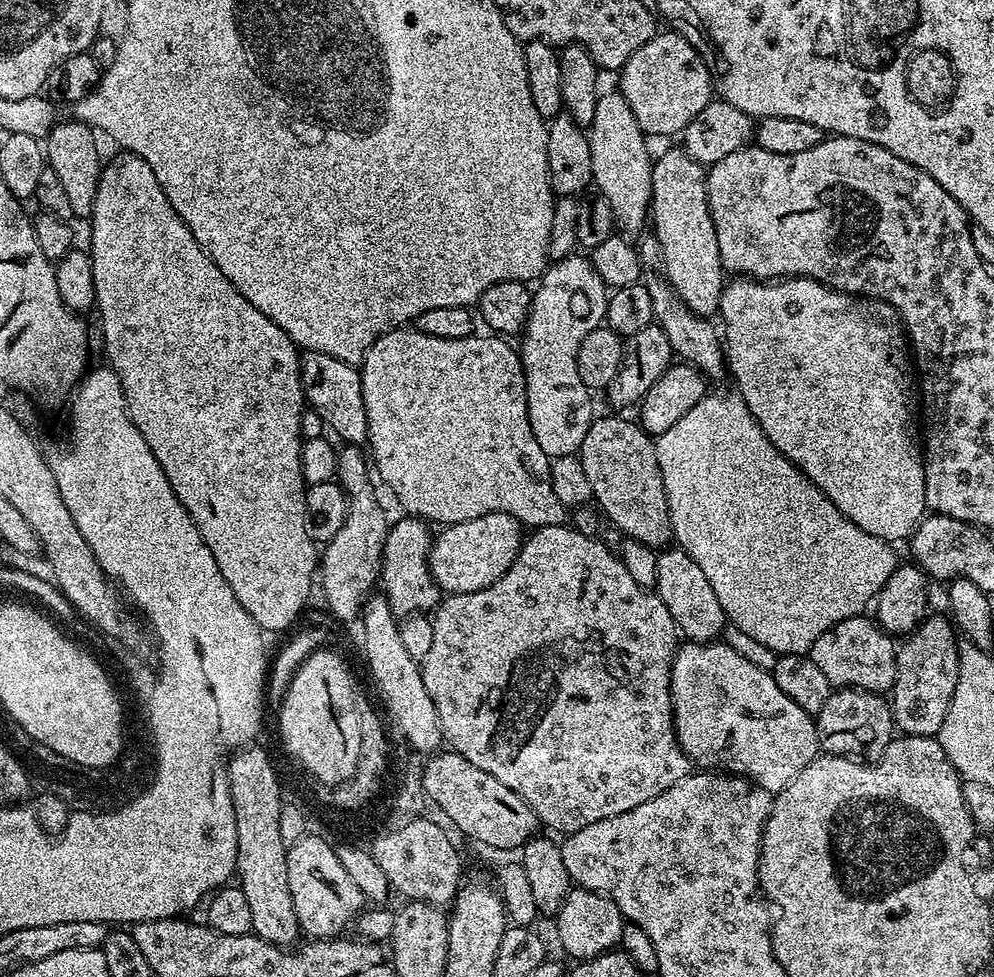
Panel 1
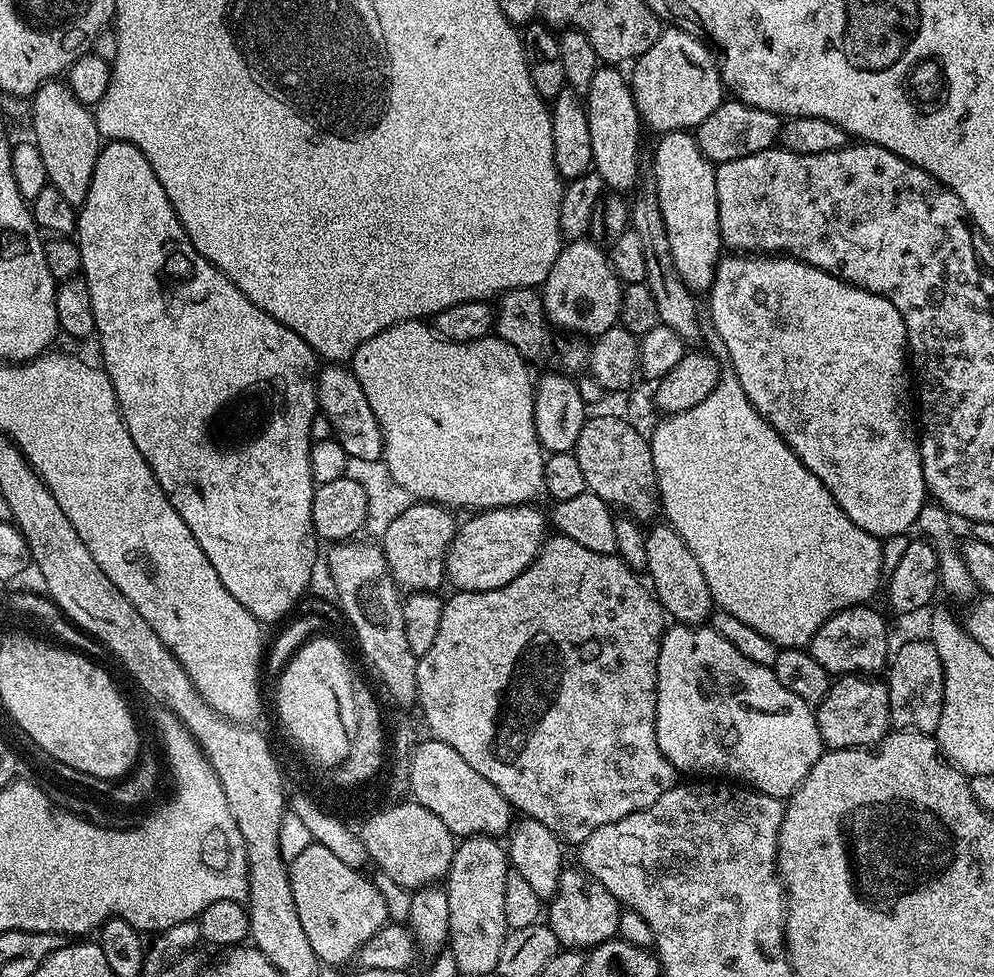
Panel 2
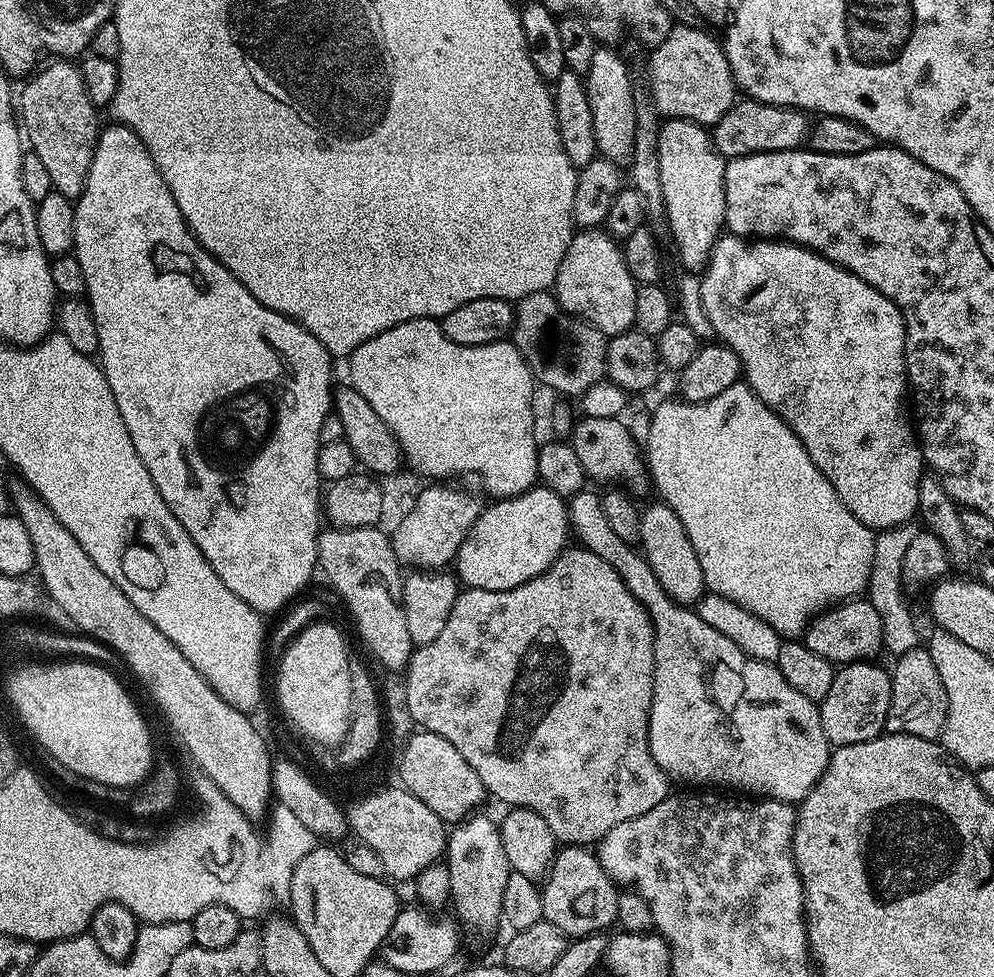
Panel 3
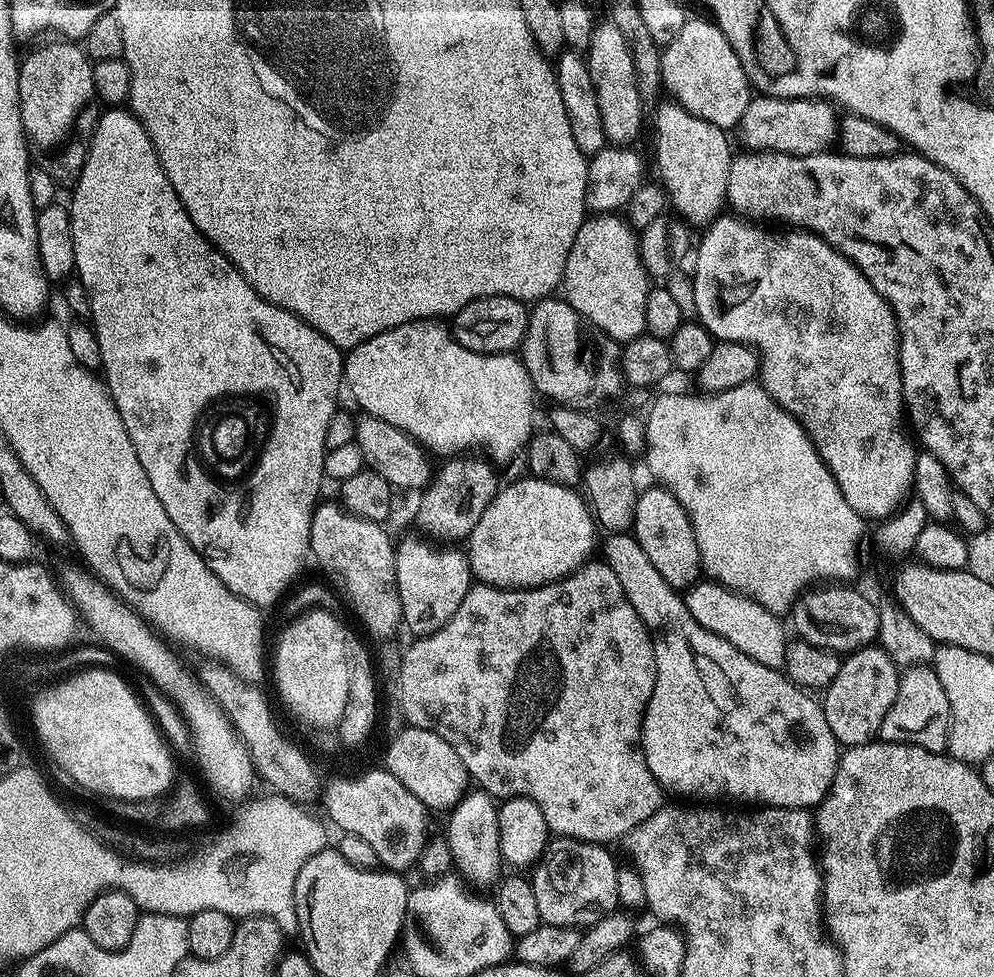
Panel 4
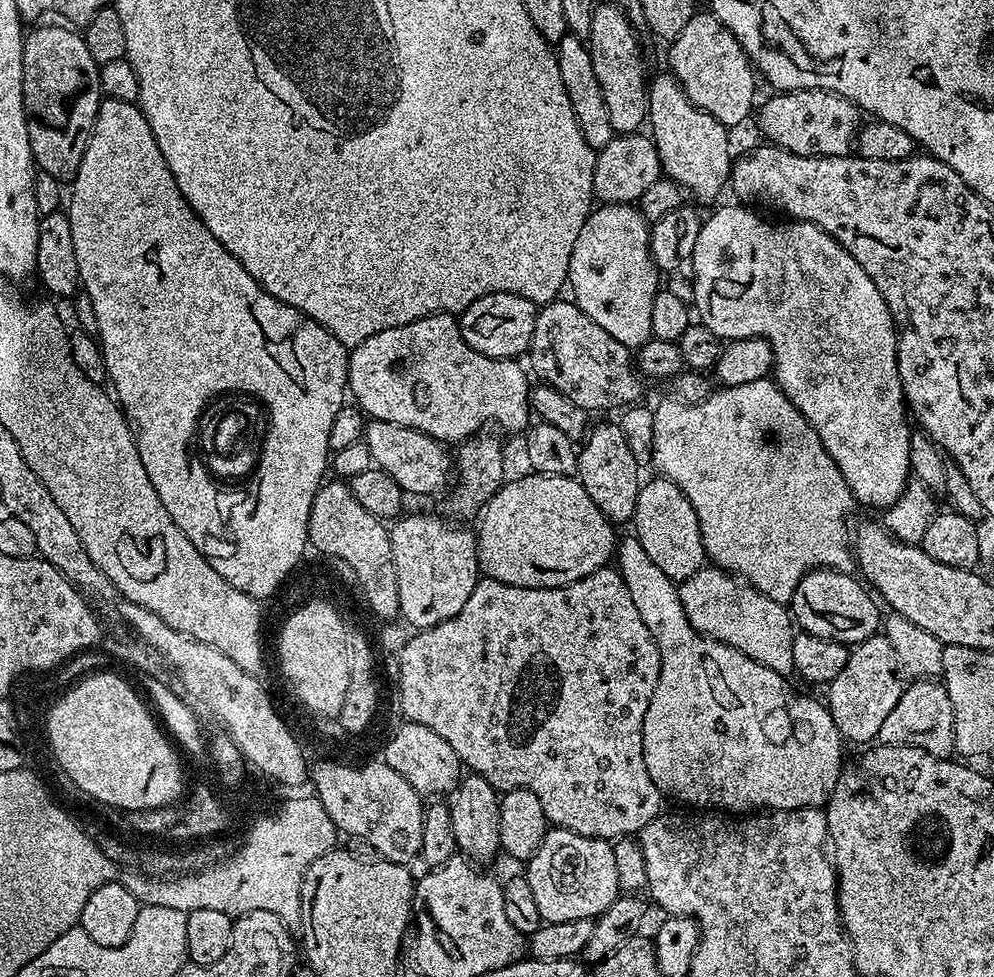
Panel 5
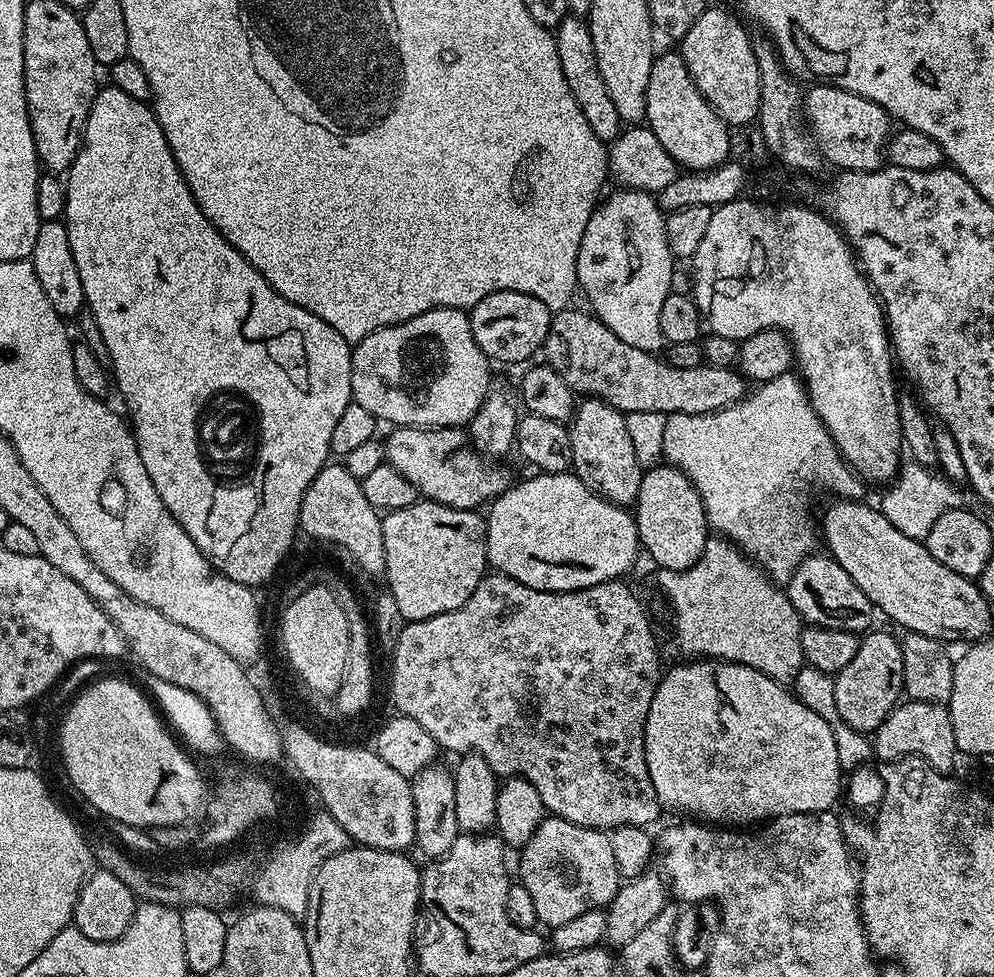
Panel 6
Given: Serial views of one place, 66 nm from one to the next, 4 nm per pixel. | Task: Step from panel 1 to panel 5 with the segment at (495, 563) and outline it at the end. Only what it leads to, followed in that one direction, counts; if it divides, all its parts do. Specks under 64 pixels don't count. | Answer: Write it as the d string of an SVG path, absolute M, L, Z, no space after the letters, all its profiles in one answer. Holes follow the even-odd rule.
M527 475L505 482L482 509L476 532L481 573L515 588L561 588L605 567L616 550L617 529L590 502L579 479Z

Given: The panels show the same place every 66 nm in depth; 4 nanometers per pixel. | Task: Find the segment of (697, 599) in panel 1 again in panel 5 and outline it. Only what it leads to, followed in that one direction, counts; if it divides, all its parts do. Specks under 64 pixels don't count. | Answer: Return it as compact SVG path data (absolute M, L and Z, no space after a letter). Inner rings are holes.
M663 478L655 479L645 479L640 485L634 517L634 534L638 542L642 542L642 550L646 550L650 562L654 562L654 566L659 566L666 578L683 582L689 580L706 564L698 514L694 506L690 506L690 498L686 498L686 494L682 494L682 490L674 486L674 482Z

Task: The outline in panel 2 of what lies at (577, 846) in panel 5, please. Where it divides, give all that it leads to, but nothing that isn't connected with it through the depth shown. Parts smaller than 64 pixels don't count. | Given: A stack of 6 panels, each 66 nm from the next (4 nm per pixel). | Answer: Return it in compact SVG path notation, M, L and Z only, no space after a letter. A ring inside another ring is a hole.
M568 866L560 873L558 890L547 905L546 922L565 949L591 950L617 935L621 911L622 905L610 890L606 890L606 886L602 886L602 882L585 874L579 867Z

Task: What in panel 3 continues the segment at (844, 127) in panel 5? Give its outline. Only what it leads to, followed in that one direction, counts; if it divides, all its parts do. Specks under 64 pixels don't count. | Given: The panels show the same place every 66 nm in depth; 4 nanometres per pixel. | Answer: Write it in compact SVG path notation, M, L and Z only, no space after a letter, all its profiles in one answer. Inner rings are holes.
M740 98L717 124L711 125L710 135L712 145L725 158L749 156L759 152L788 152L792 148L801 147L807 141L810 120L799 108L783 108L751 98Z

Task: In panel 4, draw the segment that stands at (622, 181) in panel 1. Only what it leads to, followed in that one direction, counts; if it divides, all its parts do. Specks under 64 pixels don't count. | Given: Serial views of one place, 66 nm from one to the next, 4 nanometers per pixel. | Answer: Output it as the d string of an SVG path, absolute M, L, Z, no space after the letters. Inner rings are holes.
M610 22L597 23L594 38L586 53L590 78L594 82L594 94L598 94L598 110L602 114L602 130L606 130L608 144L632 146L644 128L646 113L642 98L638 98L638 82L634 70L634 58L630 58L630 46L618 26Z

